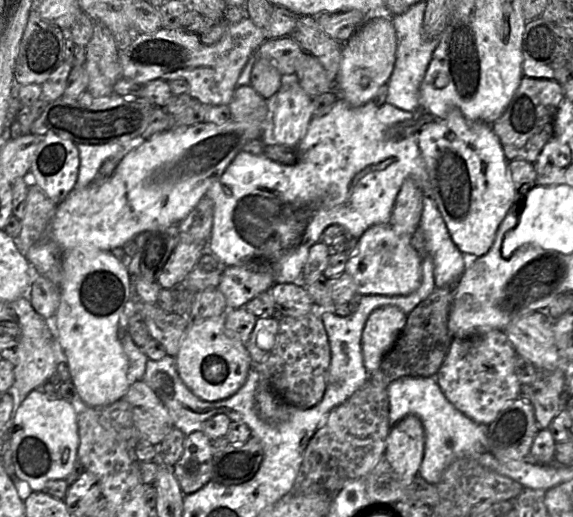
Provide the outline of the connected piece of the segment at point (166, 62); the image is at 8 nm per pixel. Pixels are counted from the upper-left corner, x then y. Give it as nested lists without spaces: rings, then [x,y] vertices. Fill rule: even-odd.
[[[249,17],[234,24],[224,23],[224,33],[221,39],[212,45],[204,44],[200,36],[188,33],[182,28],[160,28],[153,33],[134,35],[131,44],[119,52],[121,77],[127,78],[138,84],[146,84],[153,80],[165,80],[167,82],[184,78],[189,85],[189,94],[203,104],[209,106],[227,105],[230,103],[236,89],[237,80],[248,62],[250,56],[265,41],[266,31],[258,27]]]

